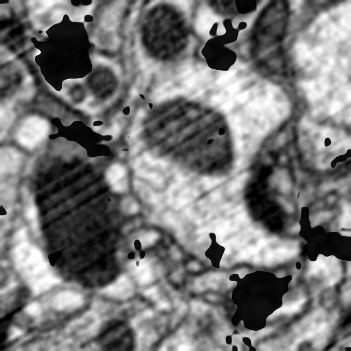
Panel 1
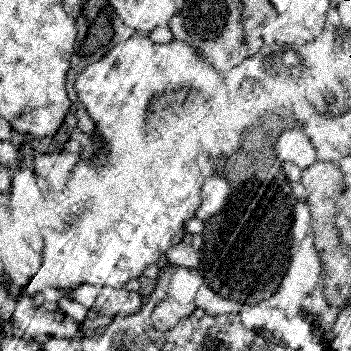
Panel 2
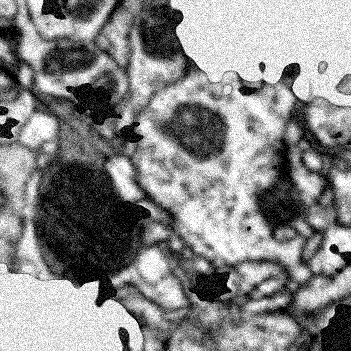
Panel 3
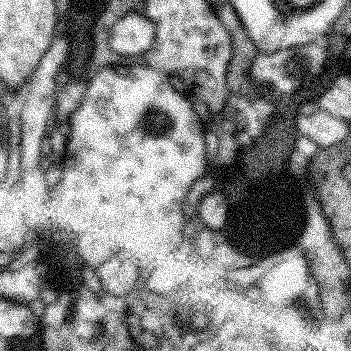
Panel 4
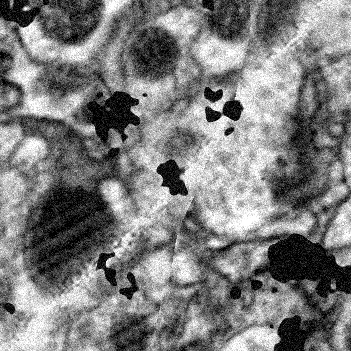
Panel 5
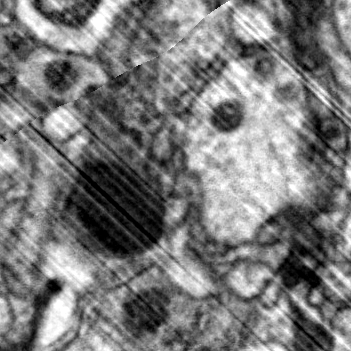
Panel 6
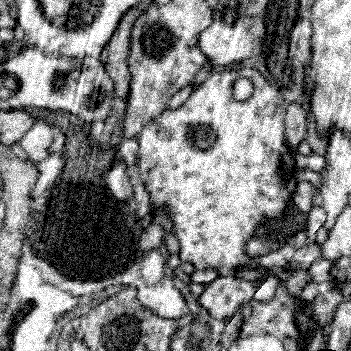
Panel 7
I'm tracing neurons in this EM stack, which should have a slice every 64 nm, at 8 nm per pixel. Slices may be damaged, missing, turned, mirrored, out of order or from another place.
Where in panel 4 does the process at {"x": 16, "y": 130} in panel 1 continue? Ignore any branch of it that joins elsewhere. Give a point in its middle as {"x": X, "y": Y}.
{"x": 324, "y": 130}

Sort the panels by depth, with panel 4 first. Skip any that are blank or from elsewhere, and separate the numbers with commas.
4, 6, 7, 5, 3, 2, 1

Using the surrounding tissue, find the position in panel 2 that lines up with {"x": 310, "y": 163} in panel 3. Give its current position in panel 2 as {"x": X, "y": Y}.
{"x": 59, "y": 145}

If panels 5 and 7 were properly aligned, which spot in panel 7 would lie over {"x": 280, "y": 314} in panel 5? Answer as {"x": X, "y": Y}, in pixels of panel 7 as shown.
{"x": 279, "y": 325}

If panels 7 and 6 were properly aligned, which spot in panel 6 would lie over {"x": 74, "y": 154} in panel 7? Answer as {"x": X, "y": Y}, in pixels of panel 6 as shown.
{"x": 96, "y": 135}

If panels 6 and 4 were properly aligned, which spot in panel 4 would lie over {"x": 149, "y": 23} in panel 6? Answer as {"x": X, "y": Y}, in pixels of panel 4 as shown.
{"x": 214, "y": 17}

